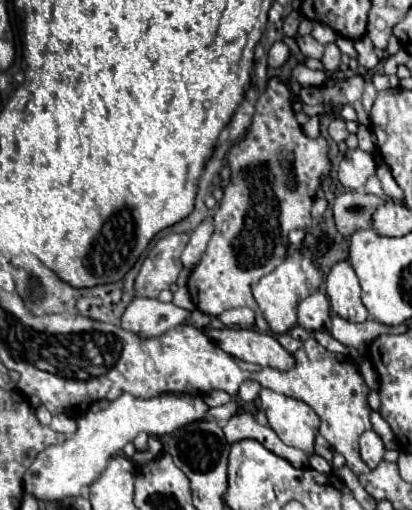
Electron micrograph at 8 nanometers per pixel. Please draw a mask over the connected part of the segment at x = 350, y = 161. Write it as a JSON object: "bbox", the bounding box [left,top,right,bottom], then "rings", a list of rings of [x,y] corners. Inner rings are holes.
{"bbox":[338,149,376,191],"rings":[[[362,149],[348,151],[338,167],[338,179],[348,191],[358,191],[364,187],[366,179],[376,173],[376,163],[370,153]]]}

